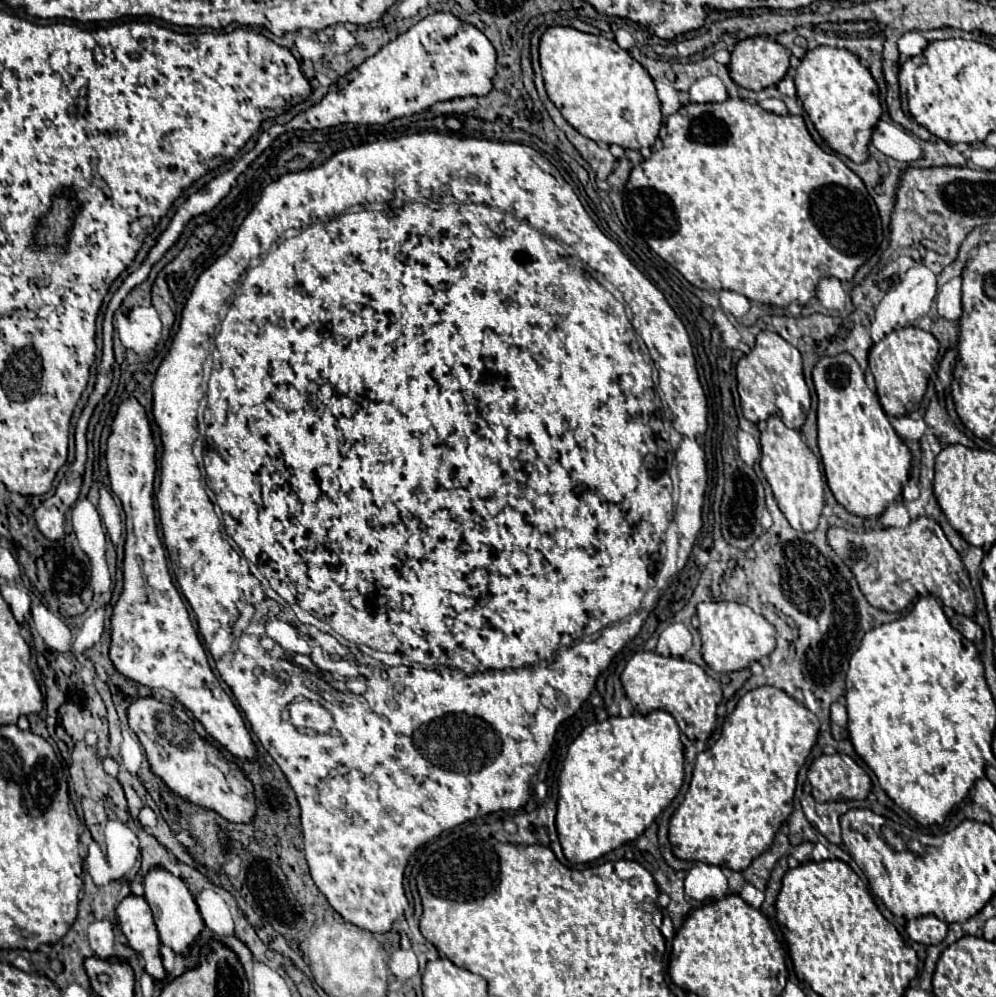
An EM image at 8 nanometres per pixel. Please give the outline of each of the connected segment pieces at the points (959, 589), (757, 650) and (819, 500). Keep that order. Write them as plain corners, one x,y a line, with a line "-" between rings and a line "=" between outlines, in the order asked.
918,518
904,528
872,528
864,532
832,526
826,538
828,546
852,570
872,606
886,612
902,612
916,598
930,594
958,614
974,614
974,592
964,564
932,518
=
702,602
696,606
702,636
702,658
716,672
736,672
776,648
776,630
760,614
738,602
=
770,416
766,420
766,430
760,434
762,458
760,468
764,478
768,480
774,500
788,524
794,530
812,532
818,526
818,518
824,508
824,490
822,490
822,472
820,462
800,438
800,434
792,428
786,428
778,416

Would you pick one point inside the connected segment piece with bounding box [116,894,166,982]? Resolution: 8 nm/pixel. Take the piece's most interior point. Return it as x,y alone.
134,917

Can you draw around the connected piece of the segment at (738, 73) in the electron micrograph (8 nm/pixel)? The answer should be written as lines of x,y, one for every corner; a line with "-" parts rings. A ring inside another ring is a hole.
760,36
738,40
730,52
730,78
750,90
760,90
778,84
790,66
790,52
774,42

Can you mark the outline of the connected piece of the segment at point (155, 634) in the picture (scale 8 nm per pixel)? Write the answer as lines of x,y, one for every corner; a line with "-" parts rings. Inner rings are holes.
126,400
120,408
118,414
112,422
112,434
108,438
108,450
106,450
106,460
108,460
108,476
110,476
110,488
112,492
120,498
122,508
126,512
126,544
124,544
124,590
114,606
112,614
112,644
110,644
110,658
120,674
126,678
132,678
138,684
144,684
148,688
164,688
170,690
180,704
184,704
206,728
206,732
216,738
224,748
228,748
234,756
238,758
256,758
256,750
250,738
250,732
244,726
244,720
240,712
236,710
234,702
228,698
224,688
220,686
218,678
212,674
212,668
208,664
204,646
198,640
198,634
190,622
188,610
178,594
178,590
172,584
168,566
166,566
166,556
162,542
158,538
158,528
156,528
156,514
154,514
154,502
152,502
152,484
154,484
154,472
156,472
156,462
154,462
154,440
152,432
148,426
148,418
144,408
134,400

